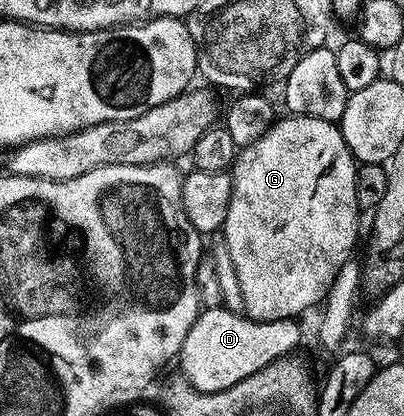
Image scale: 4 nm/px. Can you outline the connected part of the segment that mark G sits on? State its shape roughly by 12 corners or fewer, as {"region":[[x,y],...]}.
{"region":[[277,118],[230,168],[248,318],[323,304],[353,258],[339,126]]}

